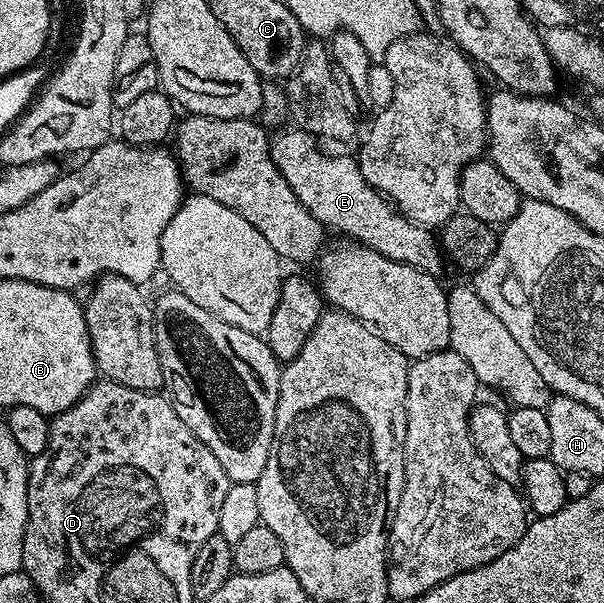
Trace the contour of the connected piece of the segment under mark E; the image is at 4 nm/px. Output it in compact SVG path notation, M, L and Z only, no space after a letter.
M291 127L291 132L274 136L270 153L288 186L304 205L327 229L342 232L343 237L392 258L396 262L410 264L431 274L441 273L444 253L435 233L421 224L414 224L402 215L381 192L360 174L358 161L353 155L329 156L321 152L319 141L303 128Z

